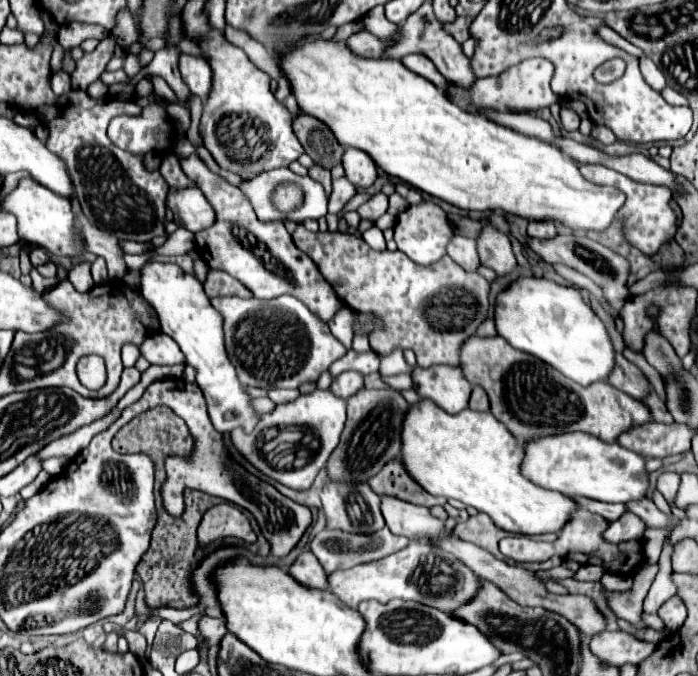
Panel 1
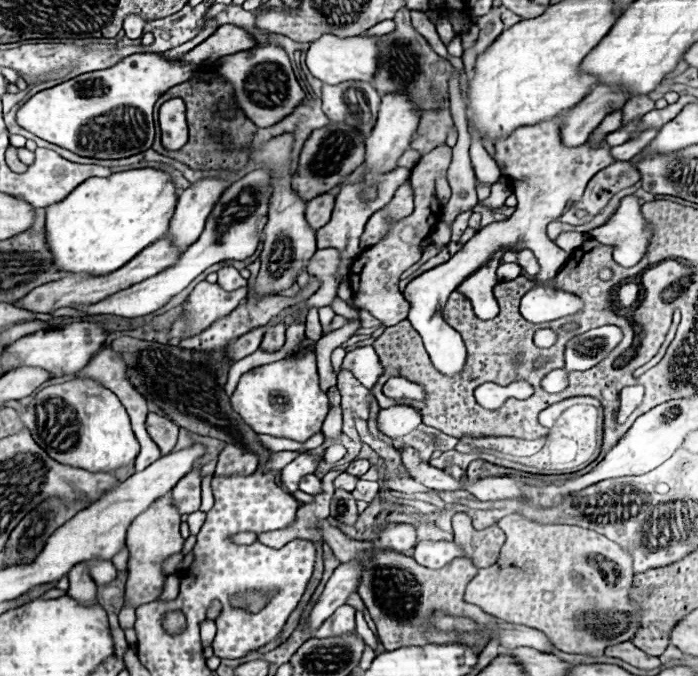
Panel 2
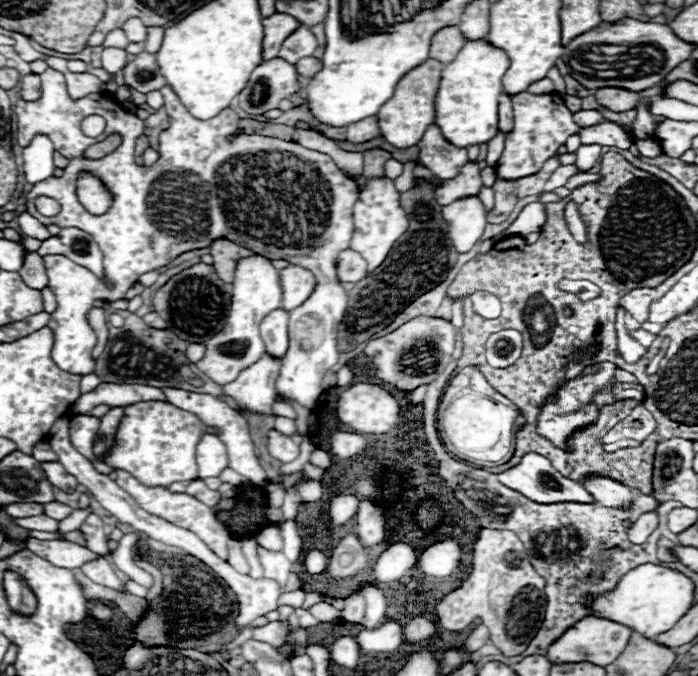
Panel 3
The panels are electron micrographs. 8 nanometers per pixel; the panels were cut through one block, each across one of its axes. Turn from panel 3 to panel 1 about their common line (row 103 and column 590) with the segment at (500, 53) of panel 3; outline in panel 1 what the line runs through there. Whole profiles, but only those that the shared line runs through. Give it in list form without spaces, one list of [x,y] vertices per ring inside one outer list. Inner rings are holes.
[[[574,432],[564,436],[550,436],[536,440],[536,444],[524,444],[528,448],[522,470],[534,484],[556,490],[566,496],[586,496],[600,502],[632,502],[642,500],[648,494],[650,480],[644,456],[620,446],[596,440],[594,436]]]

